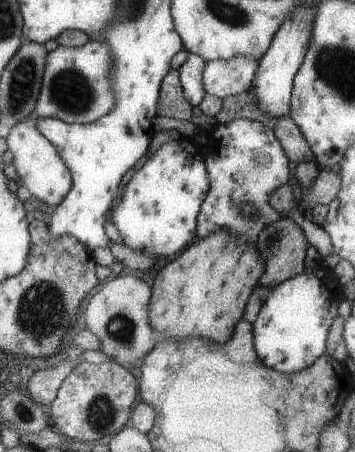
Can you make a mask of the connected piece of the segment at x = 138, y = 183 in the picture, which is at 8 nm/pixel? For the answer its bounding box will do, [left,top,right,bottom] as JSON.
[108,136,210,257]

